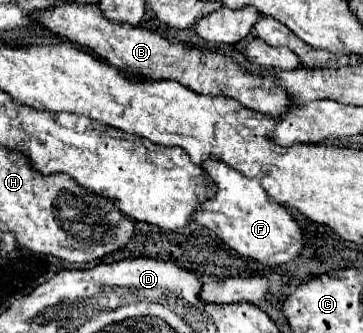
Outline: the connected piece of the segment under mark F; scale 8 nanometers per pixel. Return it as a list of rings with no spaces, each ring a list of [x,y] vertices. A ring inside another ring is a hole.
[[[206,161],[202,167],[218,185],[218,193],[196,211],[196,223],[214,231],[216,237],[224,241],[230,249],[234,249],[238,255],[254,259],[262,265],[284,265],[302,255],[302,227],[294,221],[294,217],[288,213],[284,205],[272,201],[264,193],[260,181],[246,179],[242,173],[236,173],[222,161]]]

